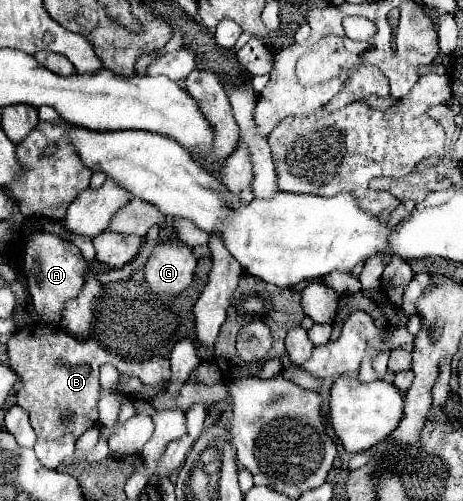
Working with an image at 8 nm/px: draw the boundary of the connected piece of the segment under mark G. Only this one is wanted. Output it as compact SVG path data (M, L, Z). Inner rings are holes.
M158 242L144 266L144 278L150 292L176 296L192 284L196 256L186 244Z

